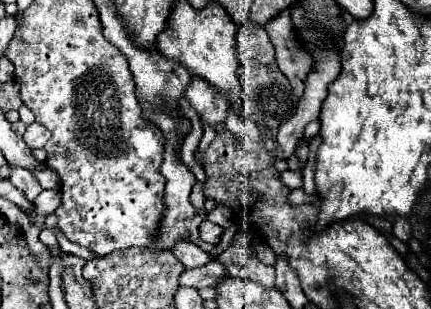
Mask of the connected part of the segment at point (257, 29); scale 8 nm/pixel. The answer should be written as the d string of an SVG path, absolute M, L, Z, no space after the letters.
M243 23L237 29L237 57L239 61L255 61L261 65L269 65L275 61L273 43L267 37L263 25Z

